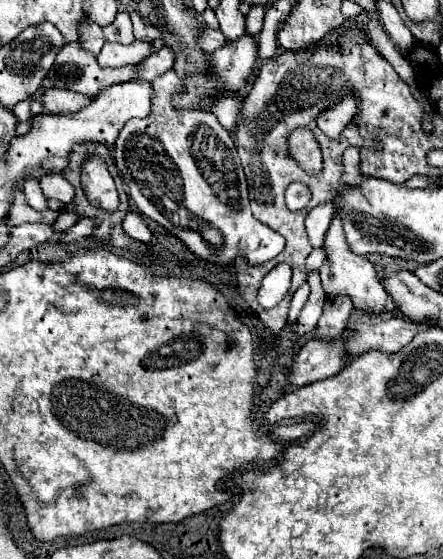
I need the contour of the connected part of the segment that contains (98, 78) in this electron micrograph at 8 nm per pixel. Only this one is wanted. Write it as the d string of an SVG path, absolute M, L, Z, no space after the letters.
M72 43L72 45L64 45L48 73L48 77L44 79L44 87L60 87L60 89L70 89L76 93L82 93L90 99L98 97L98 93L110 85L116 83L126 83L138 77L138 67L136 65L124 65L124 67L100 67L96 57L92 53L88 53L86 49L80 47L80 43Z

